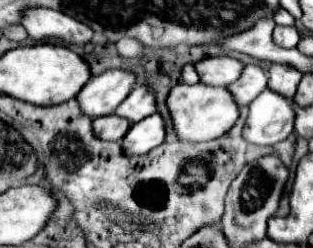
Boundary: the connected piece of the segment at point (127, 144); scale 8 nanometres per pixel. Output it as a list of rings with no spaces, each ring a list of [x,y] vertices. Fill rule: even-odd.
[[[151,114],[143,118],[143,122],[131,124],[131,128],[121,140],[121,148],[129,156],[143,156],[151,152],[155,146],[159,146],[163,142],[163,136],[163,118],[159,114]]]

